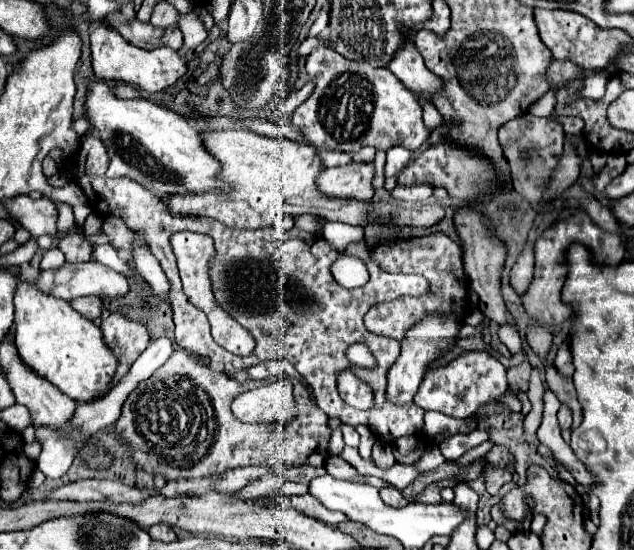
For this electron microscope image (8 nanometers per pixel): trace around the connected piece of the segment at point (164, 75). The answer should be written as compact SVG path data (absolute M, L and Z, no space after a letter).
M106 22L98 24L96 30L90 34L90 48L92 48L92 68L94 68L96 78L100 78L104 82L126 82L148 94L166 90L188 70L186 60L176 50L138 48L138 46L126 42L122 36L118 36L118 32L112 30Z

